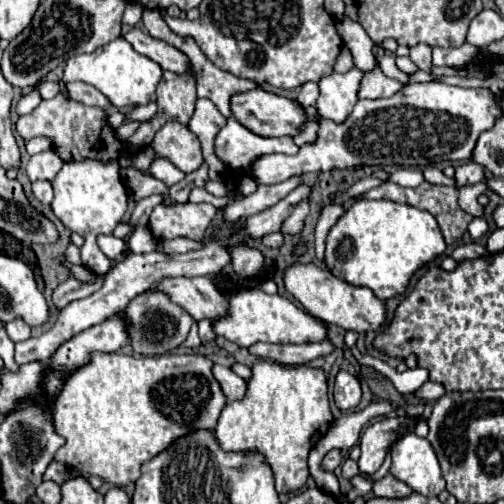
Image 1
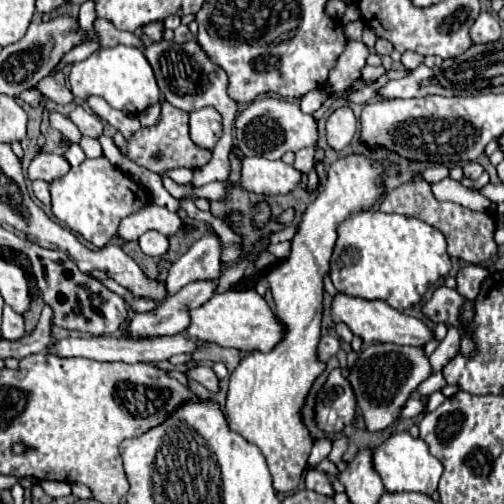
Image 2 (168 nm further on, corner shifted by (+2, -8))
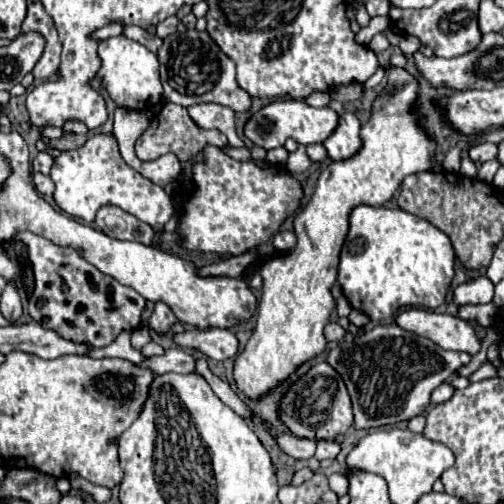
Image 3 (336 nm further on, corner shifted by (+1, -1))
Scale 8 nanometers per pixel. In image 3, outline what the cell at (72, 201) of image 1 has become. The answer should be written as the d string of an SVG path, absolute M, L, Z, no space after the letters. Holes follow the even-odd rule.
M95 133L93 137L87 139L83 147L63 151L55 159L49 177L55 183L55 203L61 207L61 211L89 223L95 221L95 213L99 207L115 205L135 215L137 219L149 223L157 233L161 233L163 225L175 213L173 201L163 191L163 187L151 183L123 161L123 157L119 155L115 135Z

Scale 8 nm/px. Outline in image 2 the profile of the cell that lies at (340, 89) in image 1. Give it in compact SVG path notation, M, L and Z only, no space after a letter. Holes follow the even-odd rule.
M350 106L336 108L326 120L328 146L332 146L334 150L344 148L354 138L356 128L358 128L358 122L356 122L356 116L354 116L352 108Z

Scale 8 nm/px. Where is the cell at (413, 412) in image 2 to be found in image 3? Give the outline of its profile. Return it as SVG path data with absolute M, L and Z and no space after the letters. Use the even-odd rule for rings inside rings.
M443 383L439 389L435 389L435 393L431 395L431 401L433 401L433 403L443 403L443 401L447 401L453 393L455 393L455 387L453 387L451 383Z

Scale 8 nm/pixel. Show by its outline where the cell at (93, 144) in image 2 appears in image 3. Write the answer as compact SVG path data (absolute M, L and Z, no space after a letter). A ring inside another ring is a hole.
M167 103L161 113L157 117L151 119L149 127L143 131L143 135L137 139L135 143L135 153L141 161L153 161L165 153L175 153L179 157L181 163L187 163L193 155L197 155L203 145L217 145L217 147L229 147L227 137L217 131L217 129L201 129L193 123L193 119L189 117L187 109L175 103Z

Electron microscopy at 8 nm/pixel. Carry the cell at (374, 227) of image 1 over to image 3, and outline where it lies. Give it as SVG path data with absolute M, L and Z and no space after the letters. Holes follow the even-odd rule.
M369 205L355 207L349 223L351 227L349 227L349 235L341 251L337 281L353 309L365 313L373 323L381 323L407 307L437 309L439 305L445 303L447 291L455 275L455 269L453 269L455 253L451 249L449 237L443 231L433 227L429 221L413 213L407 213L403 209L369 207Z

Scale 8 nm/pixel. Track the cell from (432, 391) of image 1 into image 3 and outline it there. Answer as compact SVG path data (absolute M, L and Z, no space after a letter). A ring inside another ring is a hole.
M485 363L477 373L473 373L469 379L471 381L481 381L481 379L489 379L489 377L497 377L497 367L493 363Z

